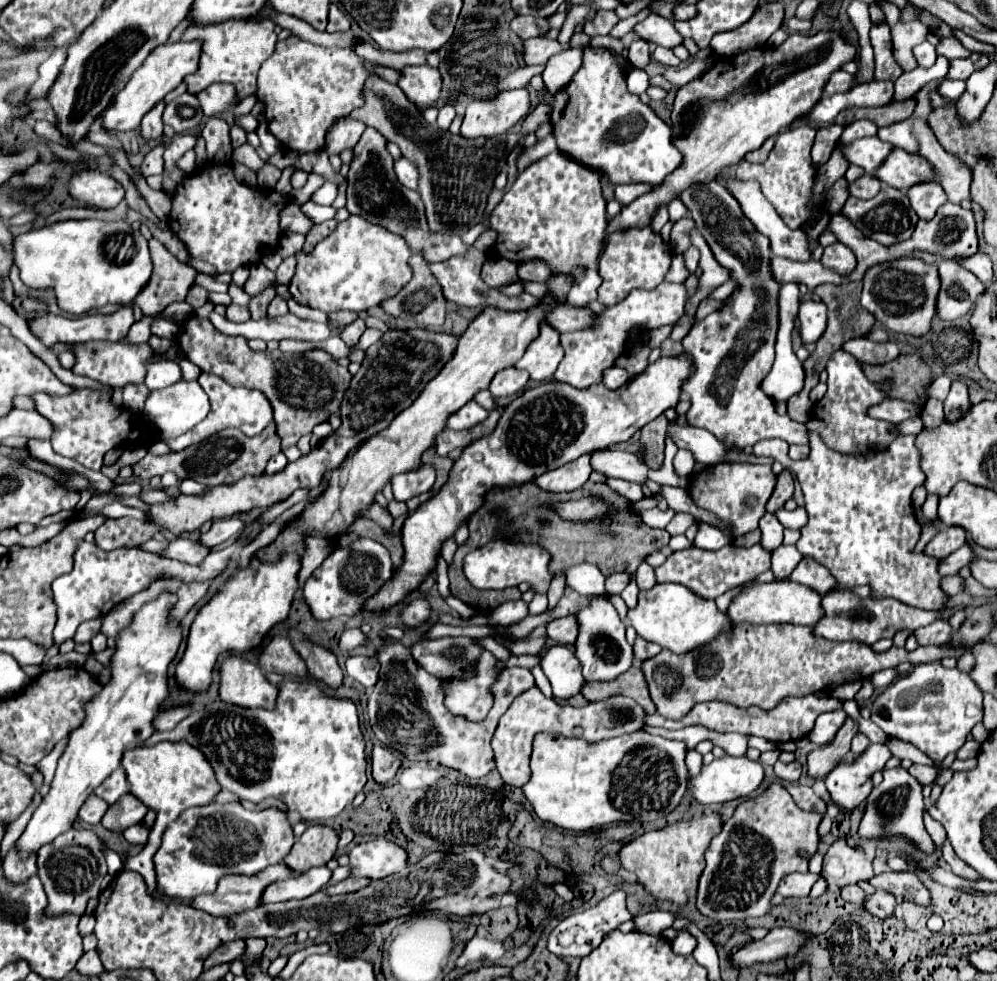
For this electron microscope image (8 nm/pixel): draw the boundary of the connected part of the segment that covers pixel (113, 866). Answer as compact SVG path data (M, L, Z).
M106 846L103 849L103 853L105 855L106 863L108 866L108 873L112 876L115 876L120 872L118 870L121 870L123 868L121 858L119 857L119 855L117 855L117 853L115 853L115 851L109 849Z

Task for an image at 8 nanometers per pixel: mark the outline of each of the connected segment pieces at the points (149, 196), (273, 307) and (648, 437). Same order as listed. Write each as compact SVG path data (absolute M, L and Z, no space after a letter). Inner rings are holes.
M137 177L137 189L143 193L143 197L145 197L147 205L151 207L151 211L153 211L159 219L165 221L167 215L169 215L169 209L171 209L171 197L165 195L165 191L153 191L153 189L145 183L145 179L141 179L141 177Z
M277 295L267 307L267 315L285 315L285 313L287 313L287 301Z
M659 415L657 419L653 419L651 423L647 423L641 429L641 435L637 441L633 441L627 451L634 453L639 449L639 445L645 449L645 463L651 469L661 467L663 463L663 451L665 451L665 429L667 429L669 421L665 419L665 415Z

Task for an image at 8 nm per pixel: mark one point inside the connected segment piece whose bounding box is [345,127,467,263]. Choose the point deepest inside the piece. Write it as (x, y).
(372, 191)

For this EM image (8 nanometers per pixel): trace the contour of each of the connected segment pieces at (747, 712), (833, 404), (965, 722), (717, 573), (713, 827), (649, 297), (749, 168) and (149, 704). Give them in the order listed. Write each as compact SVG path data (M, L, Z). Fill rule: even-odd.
M807 695L803 699L799 697L787 697L783 699L783 703L779 703L779 707L775 707L775 711L759 711L757 707L749 707L749 709L739 709L739 707L731 707L729 703L723 701L709 701L709 703L699 703L691 709L691 713L687 713L683 719L679 721L669 721L663 719L659 713L655 715L647 715L647 725L651 727L665 727L665 729L683 729L689 725L703 725L707 729L719 731L719 733L741 733L741 735L757 735L763 737L771 743L783 743L783 741L797 741L803 739L815 725L815 719L825 713L825 711L835 711L841 709L841 701L835 697L817 697L817 695Z
M837 351L835 359L827 363L827 393L825 397L815 403L811 419L807 421L807 427L813 431L819 431L823 435L823 441L833 449L833 451L843 451L843 453L855 453L855 451L869 451L869 445L887 445L895 435L891 429L895 427L893 423L883 423L879 419L871 419L867 415L867 407L873 403L881 403L887 399L887 389L891 381L887 381L883 387L877 387L875 383L869 383L863 371L859 371L859 363L853 355L845 351Z
M939 661L913 667L911 673L875 695L871 707L871 721L875 725L879 725L889 737L913 743L933 761L943 761L949 753L959 751L971 729L981 719L981 689L967 673L959 669L945 669Z
M725 545L717 551L703 551L697 547L689 547L683 551L675 551L667 557L667 561L655 569L655 579L659 583L679 583L691 589L695 595L703 599L717 599L729 589L751 583L759 573L771 567L771 553L763 551L763 547L737 547Z
M709 813L695 821L679 821L673 825L667 825L659 831L649 831L637 837L635 841L627 843L621 853L619 861L621 867L629 873L637 875L637 879L653 893L655 899L661 901L673 901L677 905L685 905L689 895L695 895L699 875L705 867L705 851L715 835L719 835L719 815Z
M665 281L655 291L631 291L623 299L623 303L611 305L605 311L597 313L593 327L589 329L559 333L559 343L565 351L565 357L555 371L555 381L569 383L577 389L587 389L595 383L601 383L603 371L613 367L617 357L627 351L631 333L635 333L633 341L643 341L649 331L655 331L663 325L675 325L685 311L685 303L687 303L685 285Z
M811 127L781 131L765 165L751 165L747 161L741 161L737 167L739 179L757 179L761 183L763 195L775 207L775 211L779 211L779 217L791 229L799 229L809 215L809 197L815 181L815 165L811 161L813 141L815 141L815 129Z
M163 591L155 601L145 603L135 615L129 627L125 627L115 641L115 653L111 655L111 679L103 689L85 703L85 717L79 727L69 733L69 741L57 761L57 771L51 781L49 793L41 799L23 835L17 841L19 855L33 855L43 843L51 843L57 835L71 829L79 807L93 793L103 779L107 779L121 763L125 749L143 747L143 743L157 731L153 719L159 705L169 695L167 669L175 659L181 645L181 625L173 623L169 615L177 603L175 593Z

